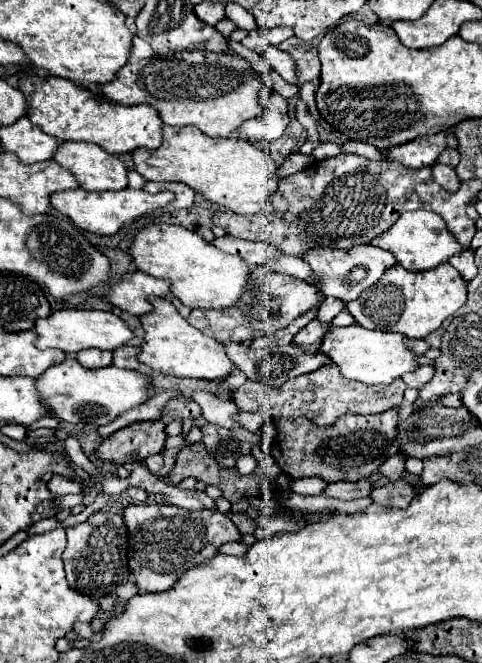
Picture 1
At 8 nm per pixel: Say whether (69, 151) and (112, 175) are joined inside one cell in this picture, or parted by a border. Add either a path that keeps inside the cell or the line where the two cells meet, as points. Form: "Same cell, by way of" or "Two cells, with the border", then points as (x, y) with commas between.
Same cell, by way of (84, 154), (93, 170)

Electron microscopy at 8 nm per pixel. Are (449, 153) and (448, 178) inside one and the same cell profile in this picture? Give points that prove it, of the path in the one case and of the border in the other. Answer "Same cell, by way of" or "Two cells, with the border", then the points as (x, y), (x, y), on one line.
Two cells, with the border (437, 163), (445, 164), (446, 166), (451, 166), (452, 168), (456, 169)

